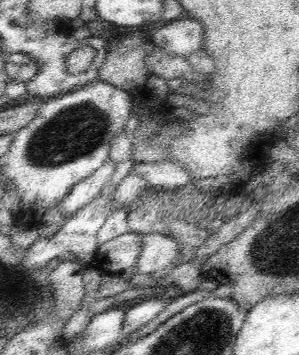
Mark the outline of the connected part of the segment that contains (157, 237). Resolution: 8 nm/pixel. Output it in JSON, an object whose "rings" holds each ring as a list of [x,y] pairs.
{"rings":[[[149,233],[143,236],[142,251],[137,259],[140,275],[154,274],[170,266],[176,266],[180,257],[178,236]]]}

